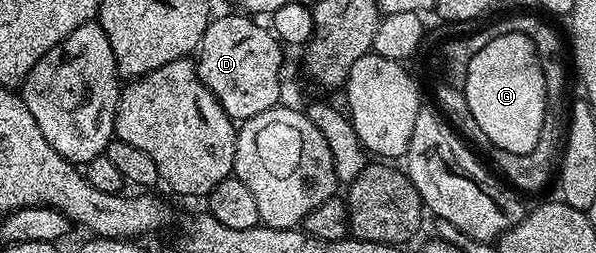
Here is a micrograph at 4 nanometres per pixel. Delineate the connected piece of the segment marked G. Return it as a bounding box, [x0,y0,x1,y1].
[463,31,547,153]

